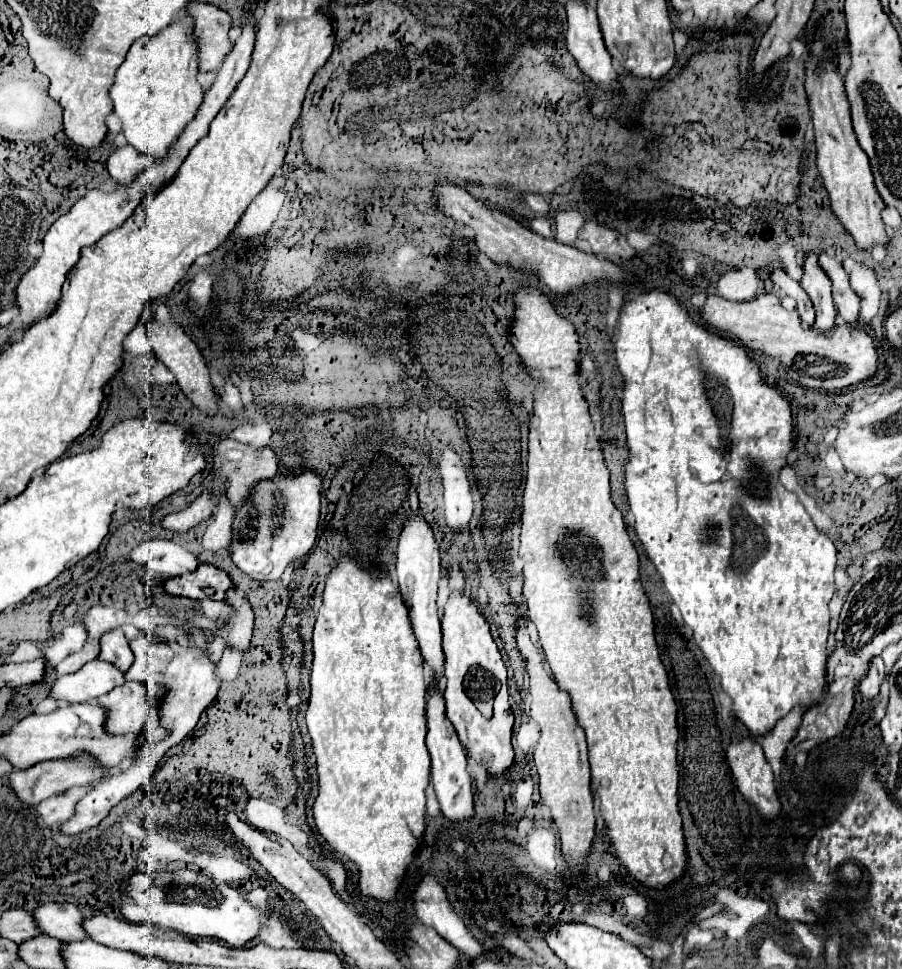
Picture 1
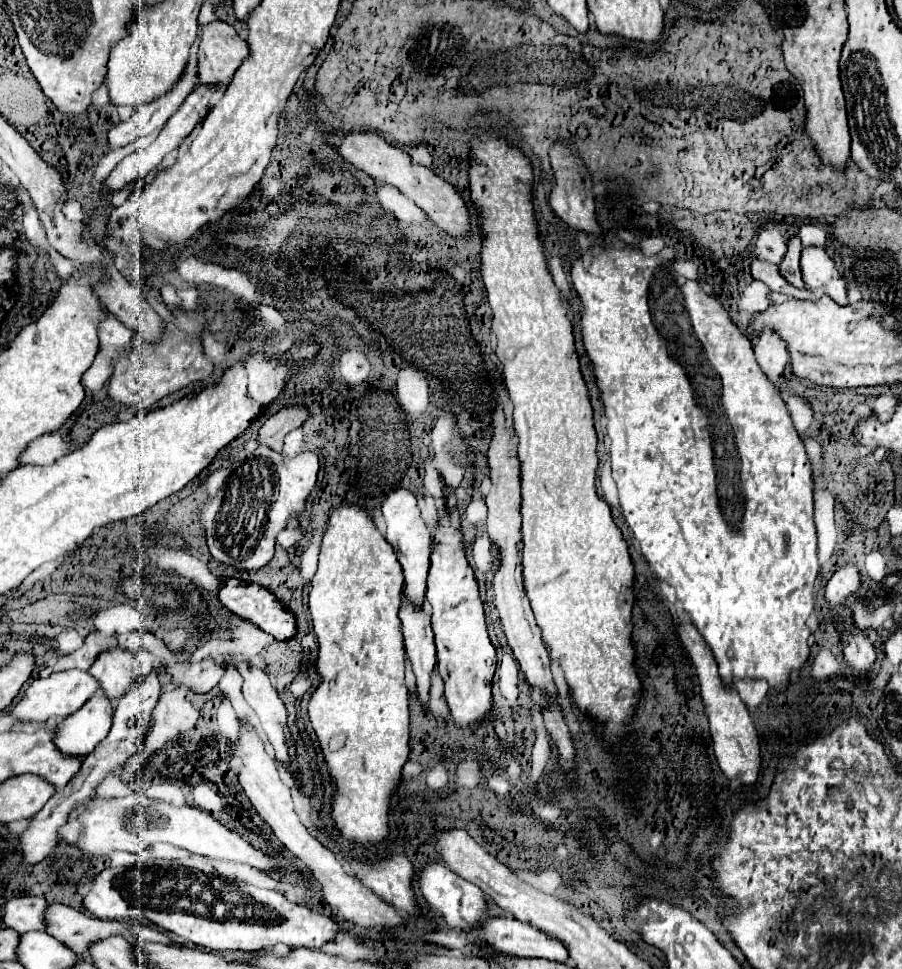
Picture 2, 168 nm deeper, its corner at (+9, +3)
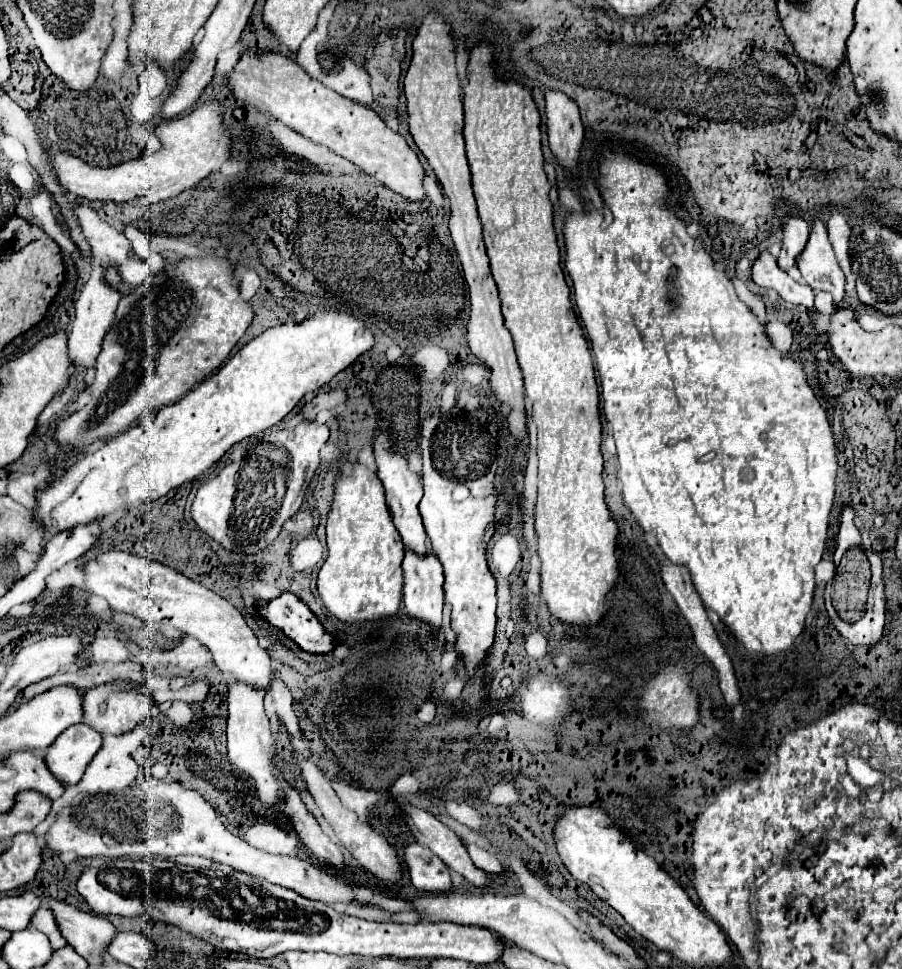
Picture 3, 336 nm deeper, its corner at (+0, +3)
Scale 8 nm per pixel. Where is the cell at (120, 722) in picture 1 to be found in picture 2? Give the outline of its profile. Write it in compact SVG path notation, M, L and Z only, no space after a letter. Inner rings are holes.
M101 691L57 727L57 747L67 755L89 755L111 727L115 701Z

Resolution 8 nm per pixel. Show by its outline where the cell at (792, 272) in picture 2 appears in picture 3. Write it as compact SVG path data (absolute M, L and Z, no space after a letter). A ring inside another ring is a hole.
M786 213L784 215L784 219L782 219L784 239L782 239L782 251L778 257L778 267L782 267L784 271L794 267L794 259L806 247L808 233L810 233L808 221L802 215L798 215L798 213Z

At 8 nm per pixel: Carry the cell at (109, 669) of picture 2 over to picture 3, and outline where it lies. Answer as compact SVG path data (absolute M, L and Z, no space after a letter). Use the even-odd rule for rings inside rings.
M114 683L114 687L96 687L94 691L88 691L84 695L82 701L82 723L92 727L94 731L98 731L100 735L126 735L132 733L150 713L150 699L146 695L140 695L138 691L134 691L138 687L134 687L132 683Z

